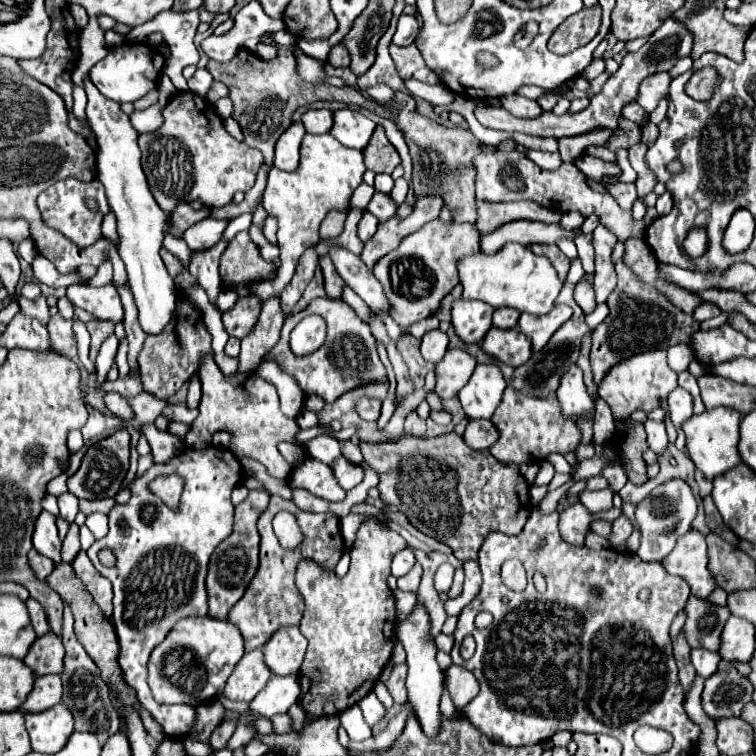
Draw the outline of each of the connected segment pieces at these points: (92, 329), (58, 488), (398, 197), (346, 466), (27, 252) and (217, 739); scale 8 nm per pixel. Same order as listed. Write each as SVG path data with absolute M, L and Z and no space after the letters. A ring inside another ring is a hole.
M89 321L87 329L91 333L91 353L89 353L89 357L91 357L91 361L95 361L101 343L109 335L113 335L113 323L107 323L107 321Z
M67 473L59 475L55 481L51 481L51 483L47 485L47 493L55 495L55 497L59 497L59 495L65 493L65 491L67 491Z
M401 177L401 179L395 181L395 185L393 185L389 197L391 197L391 201L399 207L399 205L405 201L405 195L407 195L407 181Z
M345 457L335 459L335 461L331 463L331 471L333 471L333 477L337 479L337 483L339 483L345 491L353 489L353 487L355 487L357 483L361 483L361 479L363 479L363 469L361 469L361 465L349 463Z
M32 239L23 240L18 247L21 257L31 264L38 253L36 245Z
M221 721L221 723L215 727L215 731L211 733L211 737L209 737L209 747L211 747L213 751L223 749L223 747L227 745L227 741L231 739L235 727L237 727L237 721Z

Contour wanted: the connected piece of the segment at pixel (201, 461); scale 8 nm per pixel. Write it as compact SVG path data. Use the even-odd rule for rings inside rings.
M185 447L181 449L169 463L163 465L153 465L147 469L141 477L133 479L129 483L131 489L131 499L125 505L115 505L109 513L109 533L95 541L89 549L87 555L95 569L107 577L113 583L113 625L119 635L119 665L123 669L123 677L127 683L137 691L137 697L143 705L143 709L149 711L149 715L161 725L163 733L169 737L185 737L189 729L195 723L196 705L161 705L151 697L151 689L147 685L147 661L153 653L153 649L167 637L167 633L173 629L173 625L191 615L207 615L207 589L205 589L205 577L207 577L207 565L209 557L215 551L215 547L231 535L233 529L233 503L231 503L231 491L241 483L241 463L237 457L223 447L205 447L205 449L191 449ZM163 473L175 473L185 479L185 489L181 497L179 511L171 511L159 497L155 497L149 491L149 483ZM103 547L109 547L117 563L115 567L103 567L97 559L97 551Z

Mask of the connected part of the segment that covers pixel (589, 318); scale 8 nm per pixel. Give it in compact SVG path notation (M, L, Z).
M603 303L599 309L595 307L591 313L585 315L585 323L587 323L591 329L595 329L595 327L605 319L605 317L607 317L607 305Z

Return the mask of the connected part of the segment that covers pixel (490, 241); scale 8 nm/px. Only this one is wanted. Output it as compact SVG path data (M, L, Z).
M511 221L503 227L499 227L491 235L483 235L483 251L485 253L495 253L507 243L521 243L521 245L531 245L531 243L555 243L561 237L571 237L575 239L579 233L575 231L565 231L561 225L545 225L537 221Z

